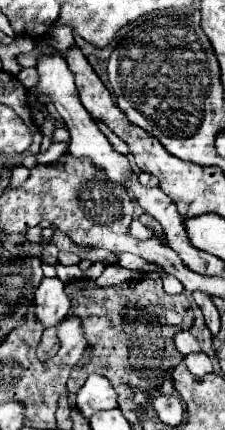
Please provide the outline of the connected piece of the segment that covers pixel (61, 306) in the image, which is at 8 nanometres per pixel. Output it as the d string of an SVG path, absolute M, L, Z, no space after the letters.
M44 278L36 290L36 316L44 322L46 328L58 326L58 322L68 314L70 298L64 292L64 282L54 278Z

